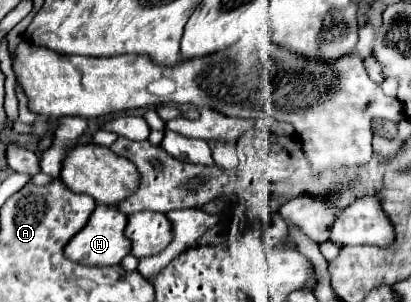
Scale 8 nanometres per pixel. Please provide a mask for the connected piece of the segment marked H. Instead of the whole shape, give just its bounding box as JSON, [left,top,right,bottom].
[66,205,132,267]

